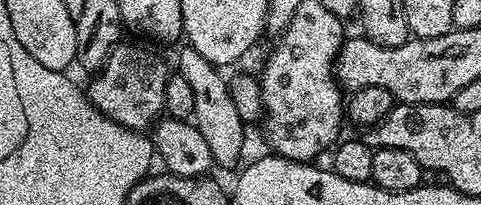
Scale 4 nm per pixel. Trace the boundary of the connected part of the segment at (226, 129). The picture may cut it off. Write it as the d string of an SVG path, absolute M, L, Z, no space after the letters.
M184 48L180 54L178 72L186 80L190 80L190 88L194 88L194 112L192 118L198 132L202 132L206 144L210 148L213 163L219 166L232 166L240 158L244 150L244 130L246 124L238 116L234 100L228 91L228 84L217 67L206 60L206 56L198 56L198 52L191 48Z

